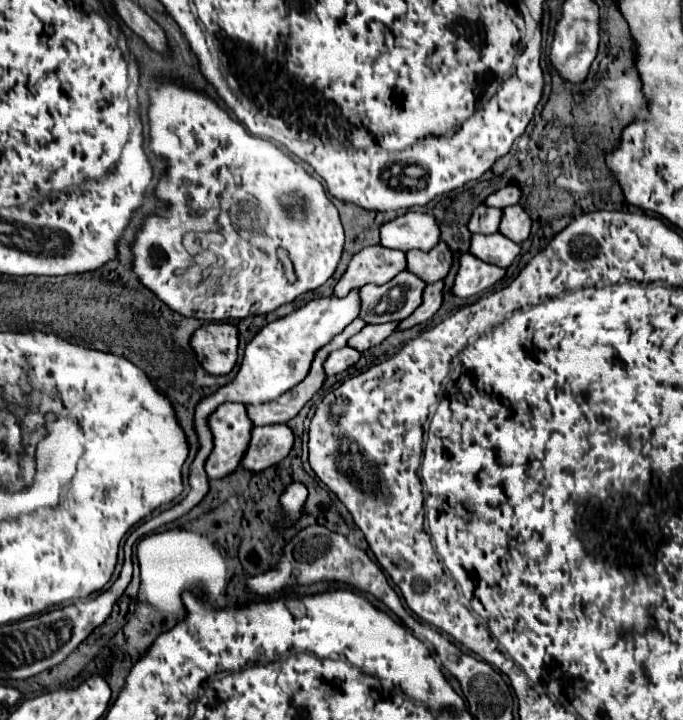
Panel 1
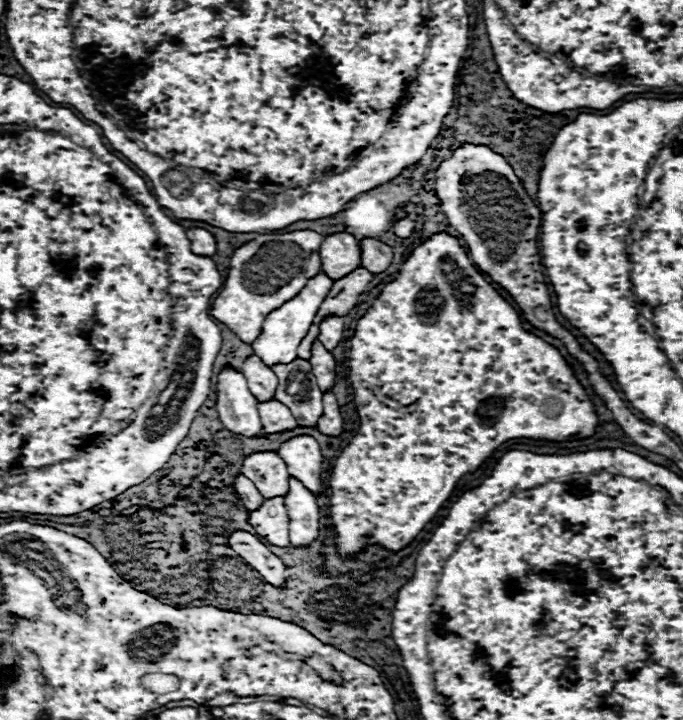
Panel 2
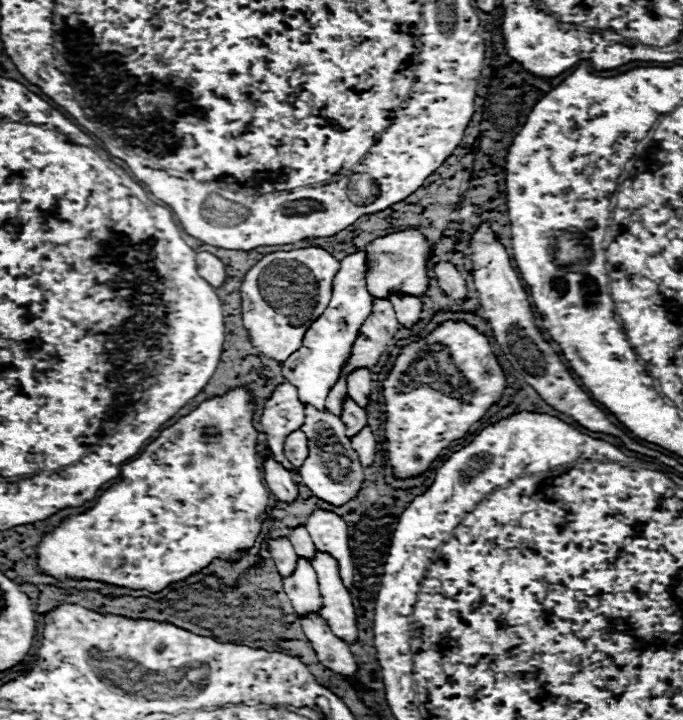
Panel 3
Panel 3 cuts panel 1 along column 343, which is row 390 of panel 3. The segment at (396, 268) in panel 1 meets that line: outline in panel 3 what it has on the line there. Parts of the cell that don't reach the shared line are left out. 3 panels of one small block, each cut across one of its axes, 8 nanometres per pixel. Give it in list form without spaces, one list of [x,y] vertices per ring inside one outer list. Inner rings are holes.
[[[288,382],[280,384],[266,402],[260,424],[274,458],[286,470],[294,470],[282,452],[282,444],[292,430],[298,430],[304,424],[304,404],[298,398],[298,390]]]

